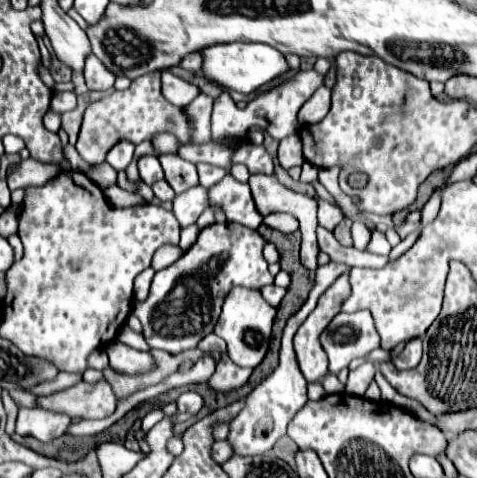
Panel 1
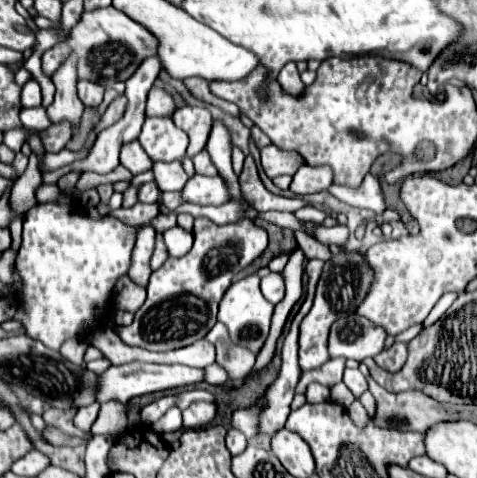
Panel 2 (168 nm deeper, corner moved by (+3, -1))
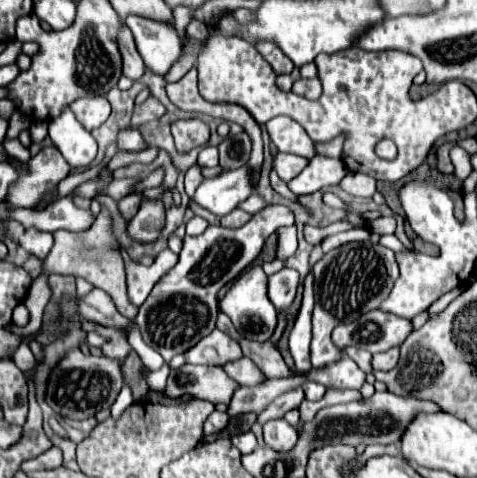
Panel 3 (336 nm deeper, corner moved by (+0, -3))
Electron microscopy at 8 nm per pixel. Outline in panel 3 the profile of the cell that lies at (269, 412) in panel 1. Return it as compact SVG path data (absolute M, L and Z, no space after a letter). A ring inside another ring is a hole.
M309 273L303 281L303 303L297 313L295 325L289 333L289 349L295 359L297 371L309 371L312 368L310 361L310 343L312 339L312 313L315 305L314 277Z

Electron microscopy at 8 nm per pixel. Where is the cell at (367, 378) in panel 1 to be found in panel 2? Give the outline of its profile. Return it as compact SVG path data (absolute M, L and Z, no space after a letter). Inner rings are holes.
M346 369L344 371L344 383L354 393L354 397L360 397L368 389L368 383L366 383L366 379L364 379L360 369Z

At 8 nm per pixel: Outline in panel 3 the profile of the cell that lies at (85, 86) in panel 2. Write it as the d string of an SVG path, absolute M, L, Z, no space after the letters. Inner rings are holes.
M89 97L89 99L77 99L73 101L71 105L71 111L73 115L77 117L77 121L87 129L87 131L93 131L97 127L101 127L109 113L111 113L111 107L109 107L109 101L105 97Z

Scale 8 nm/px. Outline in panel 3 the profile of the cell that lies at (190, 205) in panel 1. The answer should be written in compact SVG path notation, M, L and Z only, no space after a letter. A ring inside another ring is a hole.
M243 165L241 169L225 171L219 177L205 179L195 195L191 197L199 207L209 209L211 213L225 215L237 207L237 203L245 201L253 193L251 167Z

